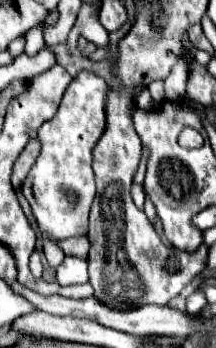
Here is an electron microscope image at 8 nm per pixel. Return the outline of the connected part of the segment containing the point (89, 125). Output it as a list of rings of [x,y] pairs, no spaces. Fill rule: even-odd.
[[[78,72],[78,76],[72,78],[70,86],[64,92],[64,98],[60,102],[60,108],[56,116],[48,122],[44,122],[38,130],[38,138],[42,144],[40,156],[36,160],[24,182],[23,196],[28,198],[32,214],[40,226],[42,238],[44,238],[44,254],[48,258],[48,264],[56,268],[64,260],[64,252],[54,246],[52,240],[64,240],[70,236],[86,236],[88,232],[88,212],[94,200],[94,172],[92,172],[92,150],[94,144],[98,142],[98,136],[102,136],[102,128],[106,128],[106,118],[104,118],[104,96],[106,96],[108,82],[94,72]],[[68,192],[76,194],[74,200],[70,200]]]

